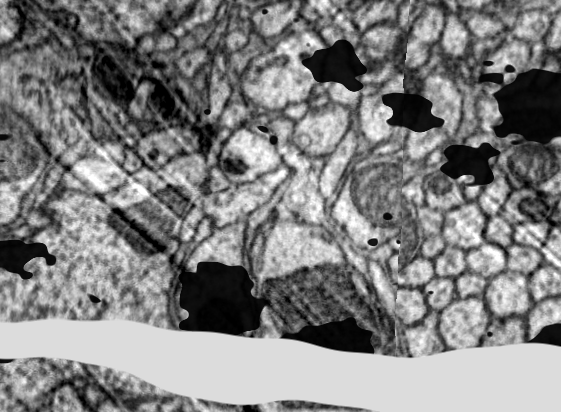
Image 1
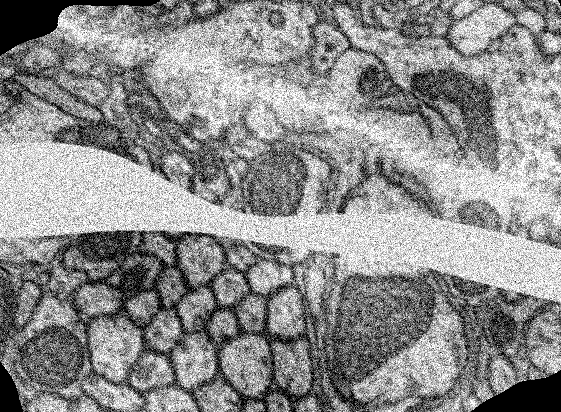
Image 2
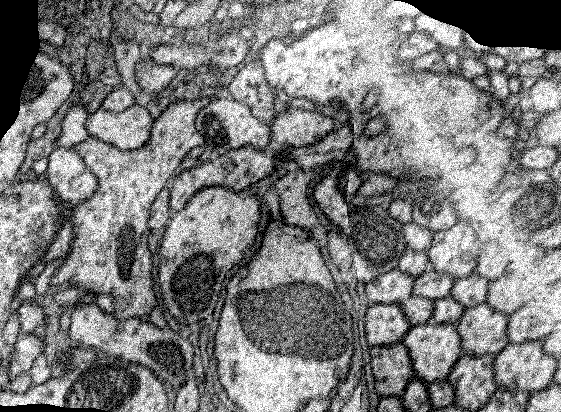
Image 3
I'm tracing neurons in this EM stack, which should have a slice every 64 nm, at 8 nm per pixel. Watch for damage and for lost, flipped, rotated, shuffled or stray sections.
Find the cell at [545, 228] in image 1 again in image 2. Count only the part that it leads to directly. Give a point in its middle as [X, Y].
[143, 307]

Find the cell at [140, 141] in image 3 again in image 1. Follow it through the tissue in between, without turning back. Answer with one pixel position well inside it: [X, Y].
[96, 178]

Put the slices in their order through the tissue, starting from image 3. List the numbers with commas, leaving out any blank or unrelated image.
3, 2, 1

